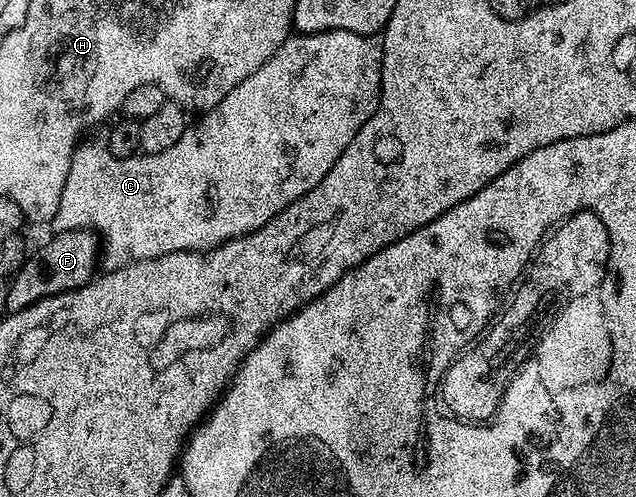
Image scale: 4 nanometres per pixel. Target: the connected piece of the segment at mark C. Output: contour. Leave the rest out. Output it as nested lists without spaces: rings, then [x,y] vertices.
[[[332,30],[331,32],[312,32],[309,34],[291,34],[286,41],[256,70],[256,74],[248,74],[240,86],[232,86],[214,108],[209,108],[197,117],[180,134],[180,142],[168,146],[168,150],[160,150],[160,154],[135,154],[117,160],[106,148],[105,143],[94,140],[79,143],[72,154],[72,166],[68,166],[68,178],[64,178],[64,190],[60,190],[60,204],[56,206],[52,224],[55,229],[64,232],[93,229],[100,237],[100,260],[107,269],[122,268],[133,260],[147,260],[160,258],[164,254],[173,252],[205,252],[220,246],[226,240],[234,240],[238,236],[246,236],[250,232],[260,230],[264,222],[268,222],[280,210],[284,210],[292,202],[296,202],[308,190],[315,188],[320,181],[332,170],[336,158],[344,154],[351,138],[358,133],[360,126],[372,118],[378,108],[378,96],[382,93],[382,45],[374,36],[361,36],[348,30]]]

